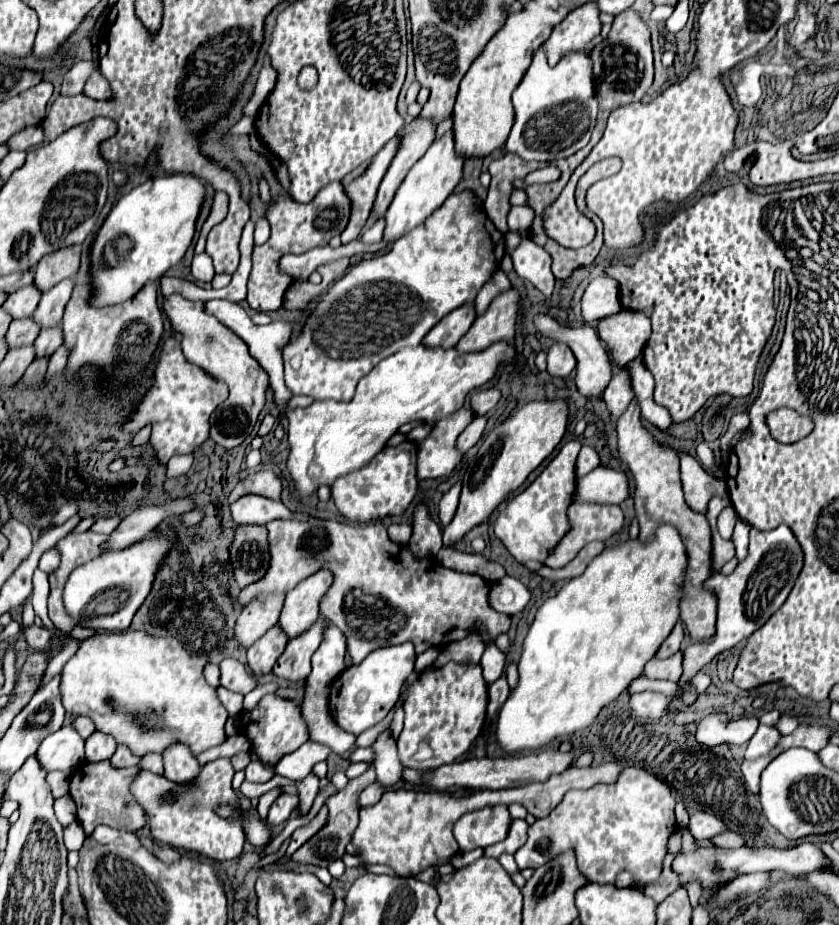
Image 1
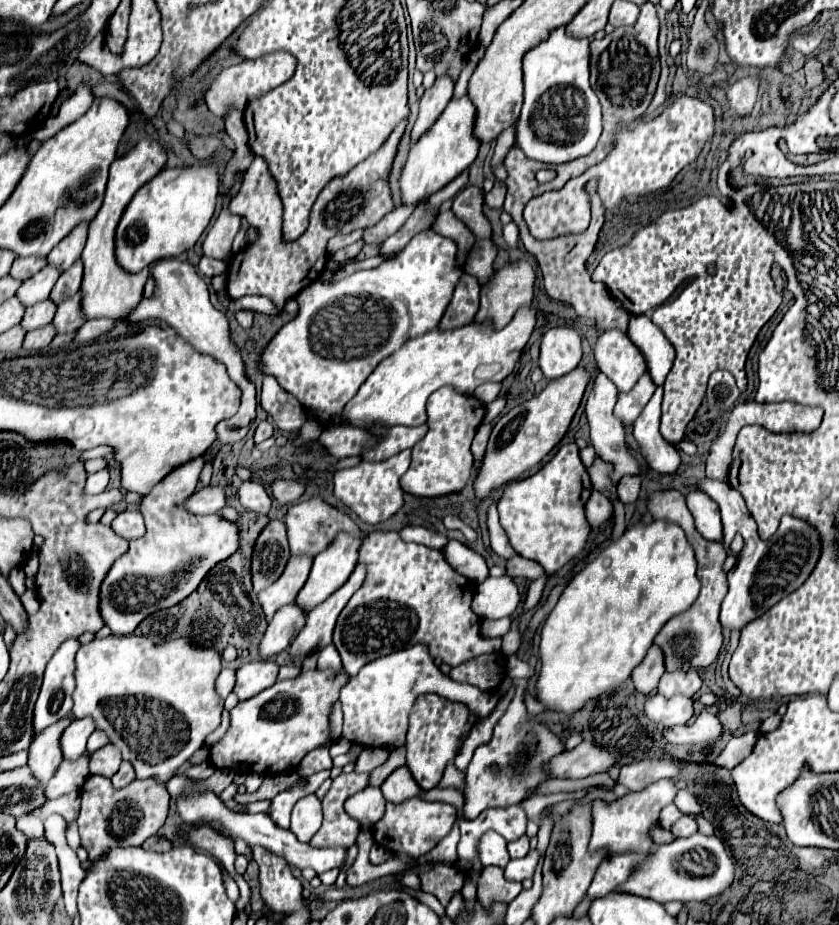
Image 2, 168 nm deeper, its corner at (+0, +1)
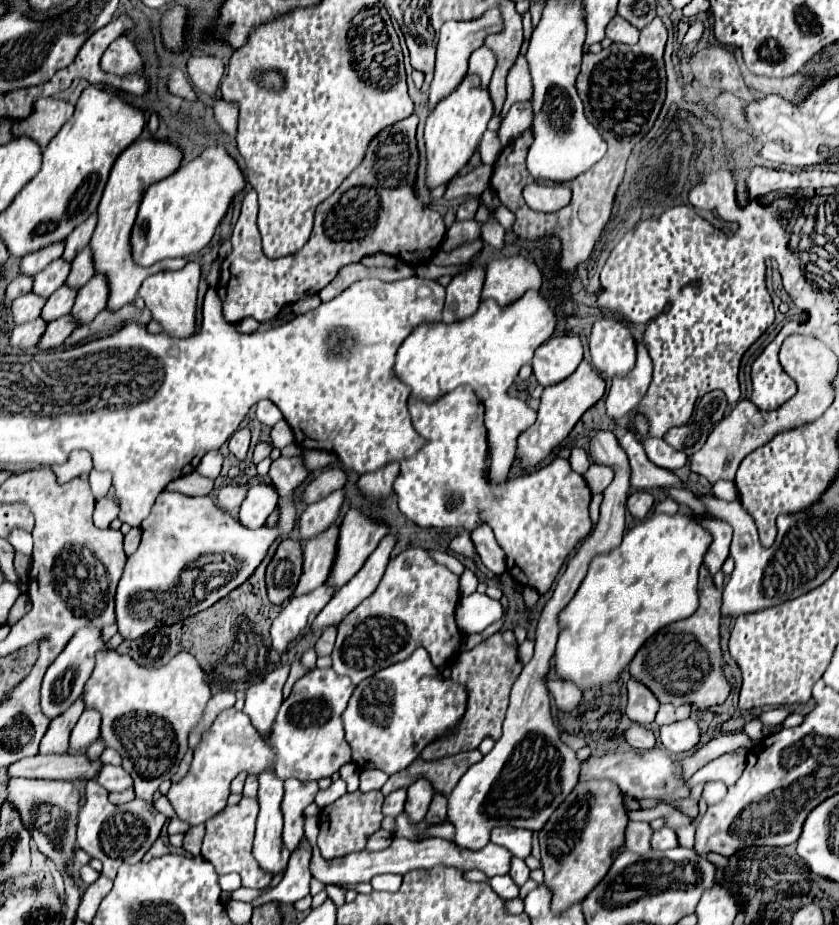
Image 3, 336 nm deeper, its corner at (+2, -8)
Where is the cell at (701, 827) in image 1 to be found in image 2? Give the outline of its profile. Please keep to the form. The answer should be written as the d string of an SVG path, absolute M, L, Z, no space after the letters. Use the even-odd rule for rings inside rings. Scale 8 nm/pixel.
M683 815L673 827L671 827L673 835L677 837L691 837L697 833L697 819L695 815Z

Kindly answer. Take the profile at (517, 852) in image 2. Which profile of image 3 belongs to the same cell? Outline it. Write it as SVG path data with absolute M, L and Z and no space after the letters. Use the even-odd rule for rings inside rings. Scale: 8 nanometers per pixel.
M513 858L513 866L511 866L509 876L513 878L513 882L515 882L517 886L523 886L523 884L529 880L529 868L525 866L525 862L523 862L523 860Z

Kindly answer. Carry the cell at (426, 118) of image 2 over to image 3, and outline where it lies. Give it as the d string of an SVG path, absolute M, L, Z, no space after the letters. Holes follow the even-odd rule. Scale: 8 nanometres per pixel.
M489 8L483 16L475 18L475 20L467 20L467 22L447 22L441 32L439 32L439 44L437 44L437 62L435 62L435 78L431 82L431 90L429 90L429 108L433 108L433 104L437 104L437 100L441 100L441 96L447 96L449 92L453 92L453 88L457 88L457 80L461 80L461 76L465 76L467 72L467 64L469 64L469 56L481 48L485 44L485 38L489 34L497 34L503 30L503 16L501 10Z

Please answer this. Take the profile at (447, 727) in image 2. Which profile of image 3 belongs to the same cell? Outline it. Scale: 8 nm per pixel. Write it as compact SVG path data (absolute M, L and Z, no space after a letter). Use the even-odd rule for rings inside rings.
M419 780L417 784L413 784L413 788L407 788L405 814L409 816L411 824L417 824L425 818L431 798L433 798L433 788L429 788L429 784L425 784L425 780Z

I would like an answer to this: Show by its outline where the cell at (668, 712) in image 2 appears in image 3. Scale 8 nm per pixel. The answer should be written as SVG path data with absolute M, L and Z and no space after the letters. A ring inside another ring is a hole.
M687 718L661 728L661 742L673 754L691 754L699 746L701 730L695 720Z

